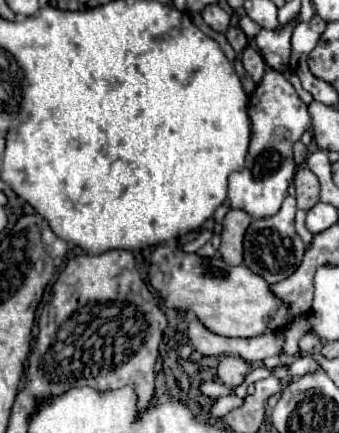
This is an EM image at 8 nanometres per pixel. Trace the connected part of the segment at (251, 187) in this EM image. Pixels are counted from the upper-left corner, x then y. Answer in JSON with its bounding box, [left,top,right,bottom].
[228,70,310,218]

